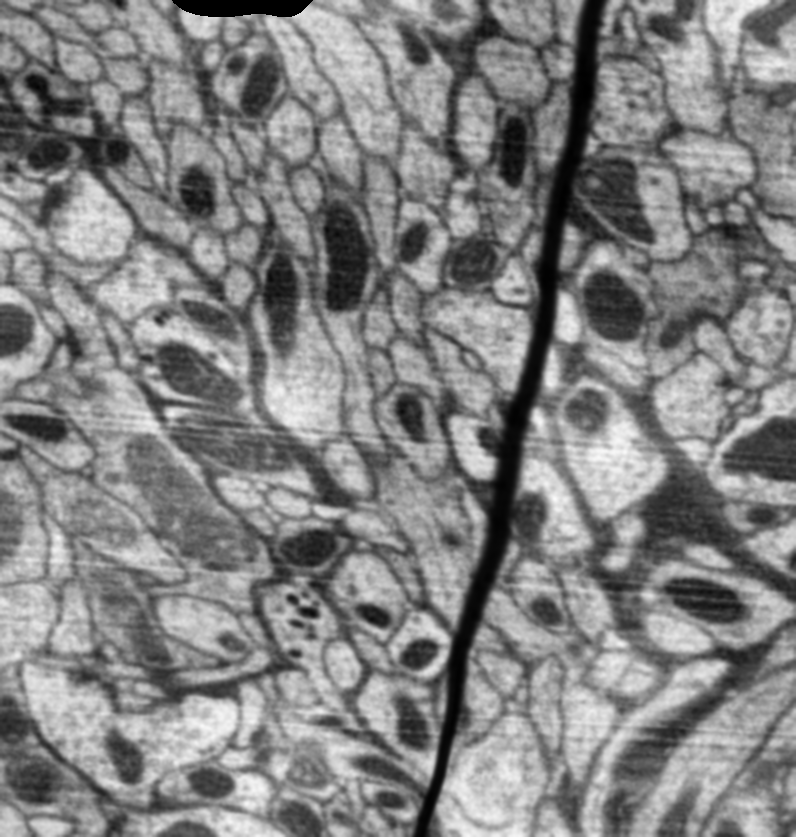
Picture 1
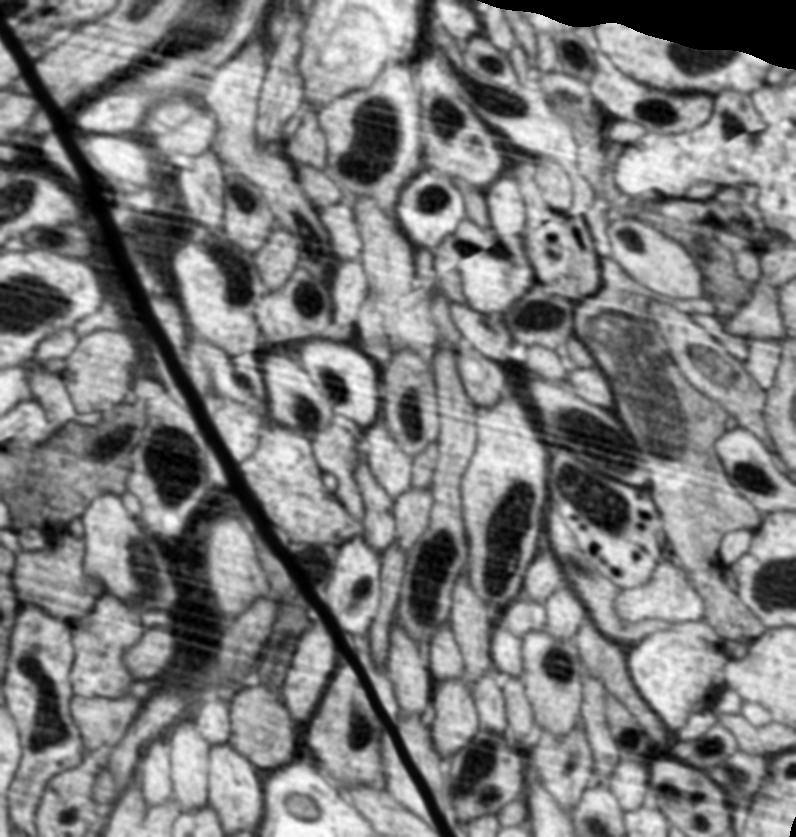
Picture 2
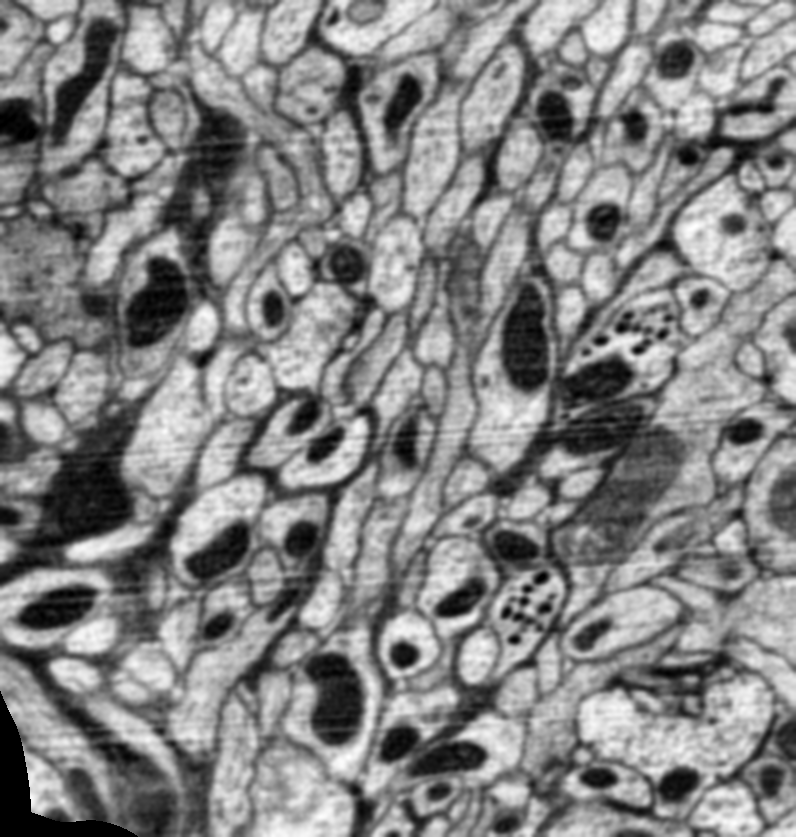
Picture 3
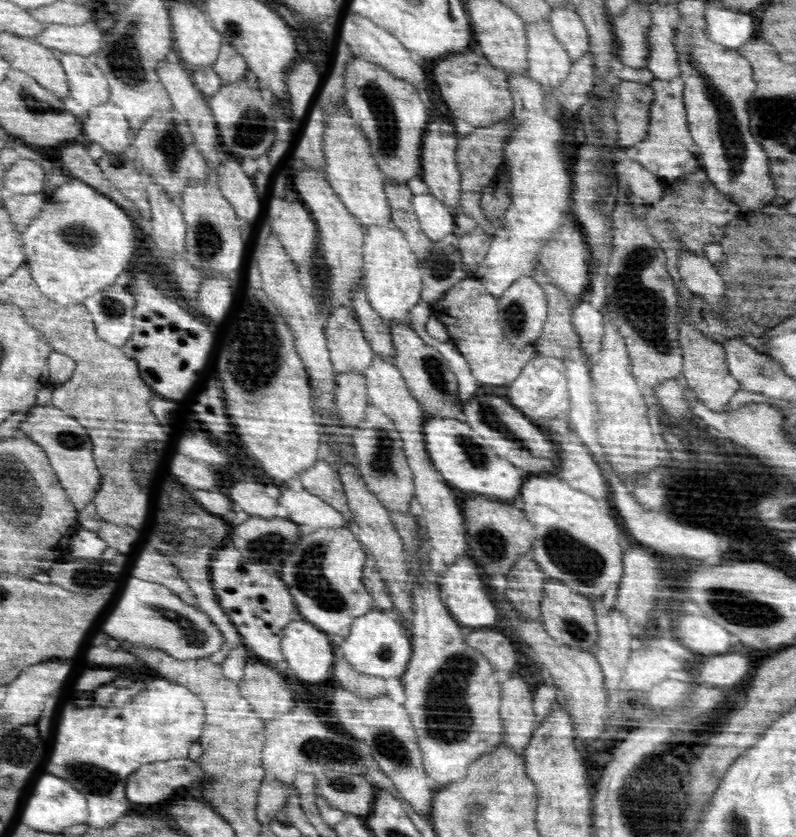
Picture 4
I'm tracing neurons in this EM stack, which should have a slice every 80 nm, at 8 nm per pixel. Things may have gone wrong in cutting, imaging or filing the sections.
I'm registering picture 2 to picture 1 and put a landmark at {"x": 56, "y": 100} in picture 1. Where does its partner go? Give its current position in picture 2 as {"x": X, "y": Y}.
{"x": 678, "y": 803}

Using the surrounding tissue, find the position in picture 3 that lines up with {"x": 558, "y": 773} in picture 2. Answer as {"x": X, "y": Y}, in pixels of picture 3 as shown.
{"x": 628, "y": 107}

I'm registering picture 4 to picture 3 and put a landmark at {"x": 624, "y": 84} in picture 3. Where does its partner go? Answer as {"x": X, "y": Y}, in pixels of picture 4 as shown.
{"x": 180, "y": 88}

